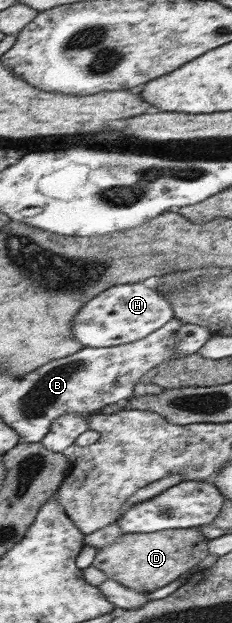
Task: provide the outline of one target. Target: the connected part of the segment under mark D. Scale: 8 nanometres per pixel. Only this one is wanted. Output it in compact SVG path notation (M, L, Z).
M200 527L190 530L167 530L150 533L122 534L109 546L98 548L93 567L105 572L108 579L137 592L149 593L163 588L183 574L192 572L195 565L210 553L210 540Z

